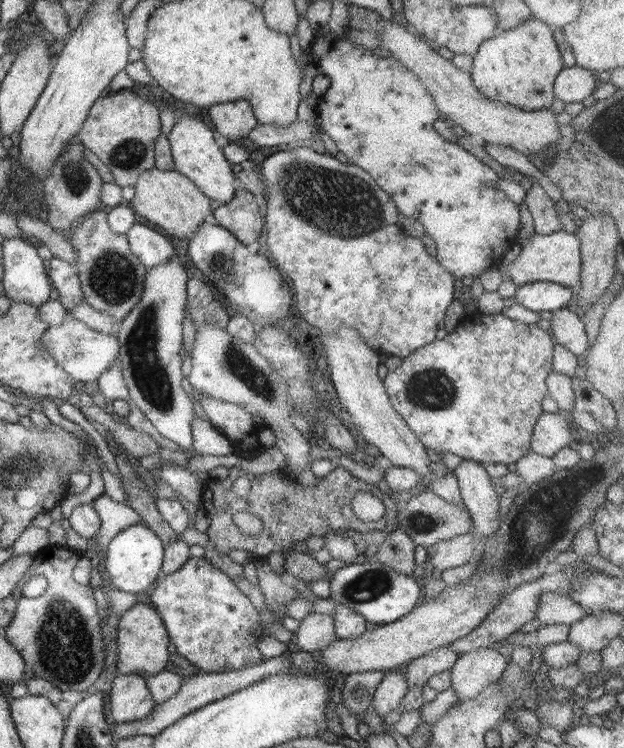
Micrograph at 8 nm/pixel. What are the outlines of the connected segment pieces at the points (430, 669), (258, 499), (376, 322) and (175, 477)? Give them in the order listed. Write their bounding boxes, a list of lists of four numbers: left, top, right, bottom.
[[403,645,457,690],[205,467,396,558],[257,146,455,359],[157,465,205,509]]

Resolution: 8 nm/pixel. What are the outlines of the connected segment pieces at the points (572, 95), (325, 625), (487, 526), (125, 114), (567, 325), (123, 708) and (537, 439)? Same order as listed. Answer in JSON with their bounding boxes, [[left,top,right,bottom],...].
[[552,64,596,102],[294,612,337,654],[453,460,502,537],[77,90,160,187],[548,308,588,357],[110,674,155,724],[529,413,575,459]]

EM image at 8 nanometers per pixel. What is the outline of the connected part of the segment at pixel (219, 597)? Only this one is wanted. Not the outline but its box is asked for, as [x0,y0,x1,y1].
[149,557,263,673]

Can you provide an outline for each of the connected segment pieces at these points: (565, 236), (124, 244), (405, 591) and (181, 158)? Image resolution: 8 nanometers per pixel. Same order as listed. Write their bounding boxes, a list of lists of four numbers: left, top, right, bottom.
[[505,231,580,289],[69,211,147,322],[329,560,421,625],[166,114,233,205]]

